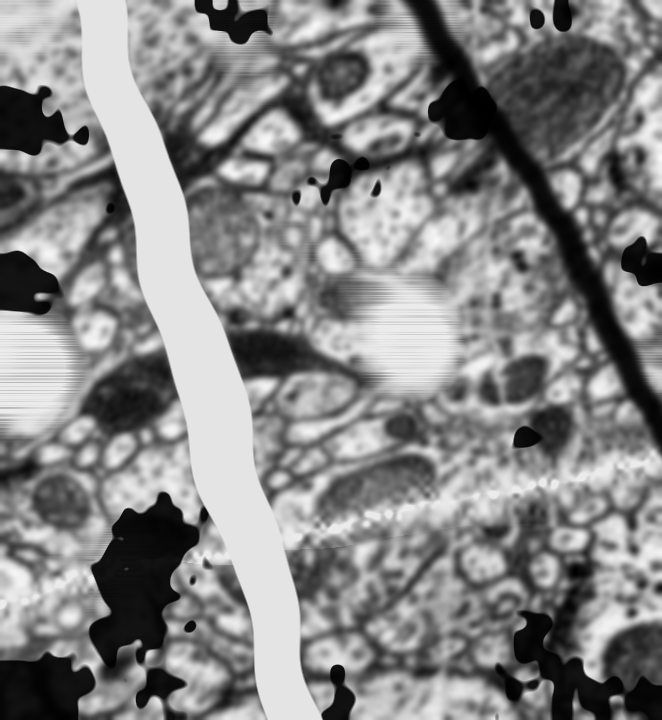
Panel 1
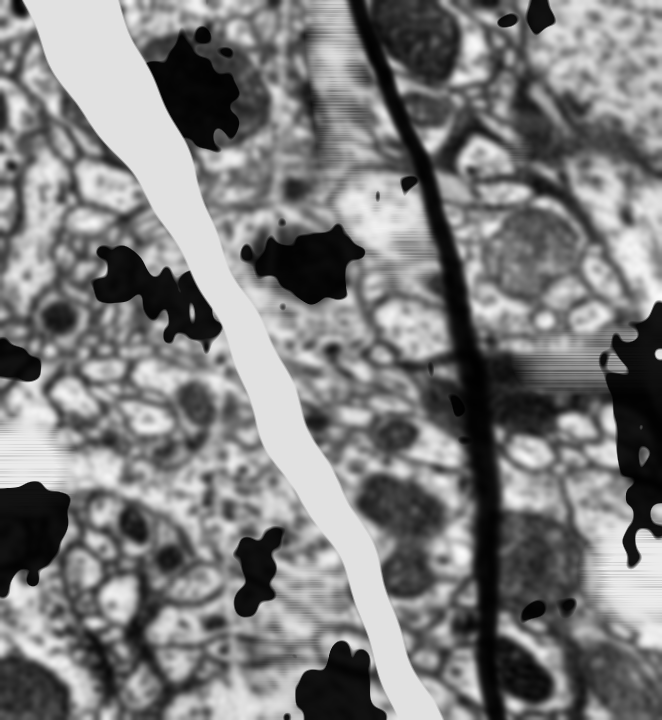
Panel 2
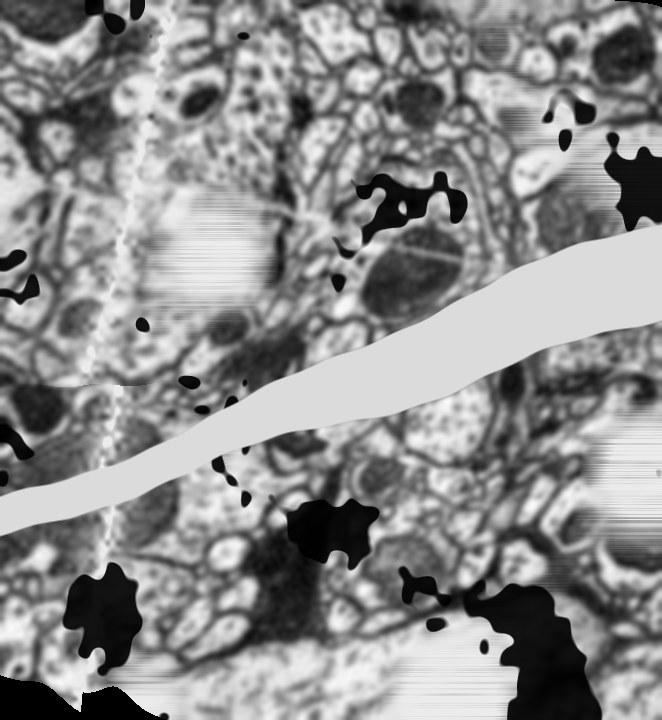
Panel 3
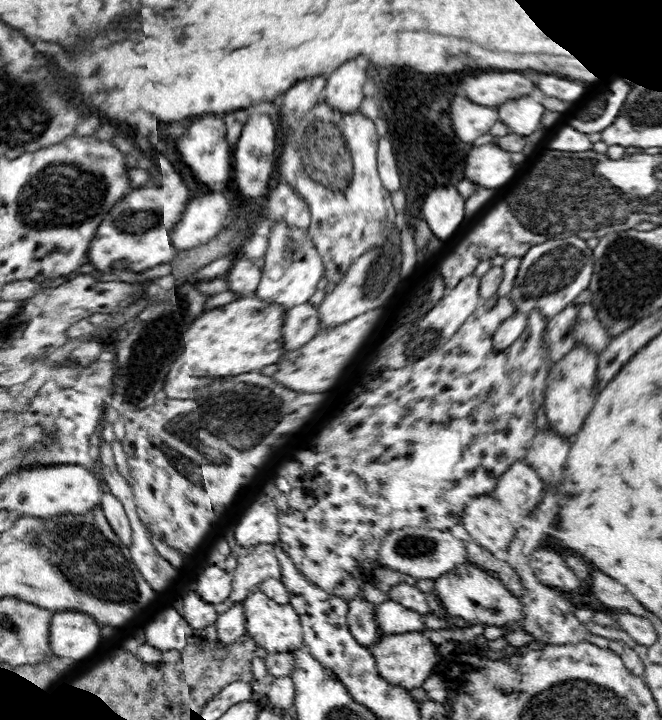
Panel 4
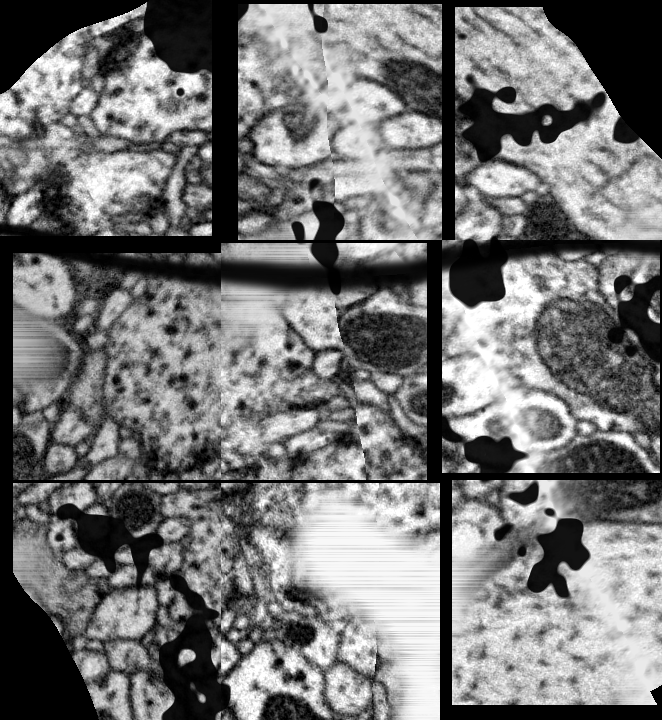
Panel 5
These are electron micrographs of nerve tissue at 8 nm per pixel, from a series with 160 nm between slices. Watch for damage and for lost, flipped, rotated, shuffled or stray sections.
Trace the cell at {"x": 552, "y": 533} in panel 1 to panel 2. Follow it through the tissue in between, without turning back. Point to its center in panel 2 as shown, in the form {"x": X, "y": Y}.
{"x": 83, "y": 572}

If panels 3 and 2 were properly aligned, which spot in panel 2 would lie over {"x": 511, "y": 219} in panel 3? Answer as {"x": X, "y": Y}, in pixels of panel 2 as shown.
{"x": 221, "y": 171}

